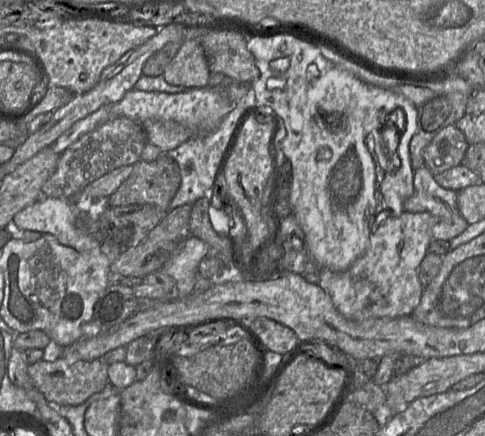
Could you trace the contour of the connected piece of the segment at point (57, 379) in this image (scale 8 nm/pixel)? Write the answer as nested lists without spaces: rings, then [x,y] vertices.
[[[102,358],[94,360],[40,360],[28,366],[28,373],[36,388],[54,406],[77,406],[101,393],[109,384],[108,364]]]

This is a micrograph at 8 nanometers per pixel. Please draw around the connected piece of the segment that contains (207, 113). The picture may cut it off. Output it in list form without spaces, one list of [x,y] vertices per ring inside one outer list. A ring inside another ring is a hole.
[[[225,84],[221,87],[207,86],[205,88],[190,89],[178,94],[132,89],[119,102],[104,105],[97,111],[77,121],[70,129],[58,137],[51,145],[51,148],[57,154],[61,154],[82,135],[117,117],[127,117],[138,123],[142,123],[147,119],[170,120],[195,130],[195,135],[206,135],[219,127],[225,117],[235,108],[236,104],[225,96]]]

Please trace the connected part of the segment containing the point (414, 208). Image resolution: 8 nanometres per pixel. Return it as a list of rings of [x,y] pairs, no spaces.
[[[420,167],[414,171],[413,184],[414,194],[404,202],[404,210],[411,213],[427,212],[435,217],[432,239],[451,241],[467,228],[469,224],[461,216],[457,206],[457,192],[441,187],[427,167]]]

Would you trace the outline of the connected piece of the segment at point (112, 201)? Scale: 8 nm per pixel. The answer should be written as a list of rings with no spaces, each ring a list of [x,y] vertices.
[[[162,153],[154,161],[137,162],[130,176],[106,200],[106,206],[150,204],[169,210],[180,183],[178,164],[166,153]]]

